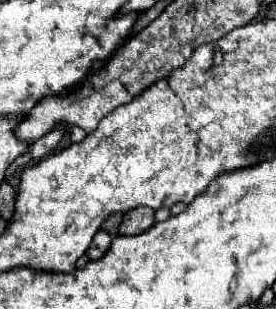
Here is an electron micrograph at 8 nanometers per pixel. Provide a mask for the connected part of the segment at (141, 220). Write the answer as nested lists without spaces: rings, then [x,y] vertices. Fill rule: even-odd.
[[[141,206],[137,210],[131,210],[123,216],[123,224],[119,226],[119,234],[141,234],[147,228],[151,228],[155,224],[155,210]]]

